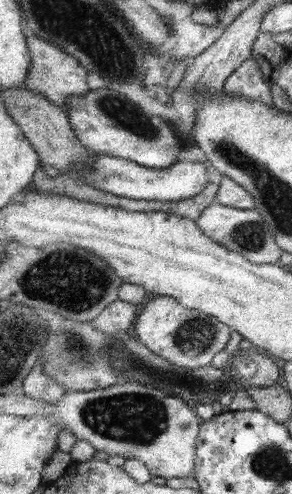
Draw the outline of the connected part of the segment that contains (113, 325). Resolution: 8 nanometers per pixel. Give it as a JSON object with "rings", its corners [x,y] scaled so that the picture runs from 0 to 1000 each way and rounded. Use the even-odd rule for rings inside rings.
{"rings":[[[397,605],[305,654],[329,660],[339,670],[353,670],[356,676],[411,676],[411,668],[432,668],[452,656],[452,648],[462,648],[476,623],[432,609]]]}

